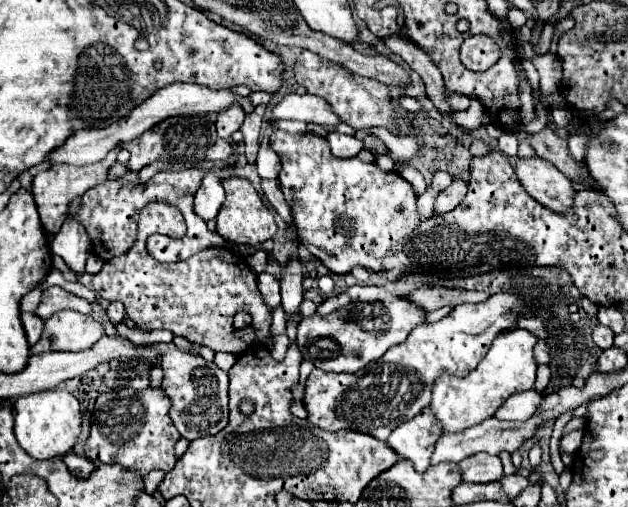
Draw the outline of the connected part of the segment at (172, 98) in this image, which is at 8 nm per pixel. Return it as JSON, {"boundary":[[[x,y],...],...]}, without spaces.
{"boundary":[[[174,83],[168,85],[166,89],[158,89],[158,93],[150,95],[146,101],[142,101],[142,105],[134,107],[126,117],[122,117],[120,121],[114,121],[112,125],[104,127],[104,129],[80,129],[76,131],[62,147],[58,147],[54,153],[50,153],[50,161],[52,163],[68,163],[68,165],[88,165],[88,163],[96,163],[102,157],[106,157],[106,153],[120,145],[120,143],[128,143],[132,139],[136,139],[138,135],[142,135],[144,131],[148,131],[150,127],[154,127],[156,123],[174,117],[174,115],[198,115],[198,113],[208,113],[208,111],[222,111],[226,107],[230,107],[232,103],[240,103],[246,113],[252,113],[252,103],[246,97],[238,97],[234,93],[230,93],[228,89],[206,89],[202,85],[194,85],[194,83]]]}

